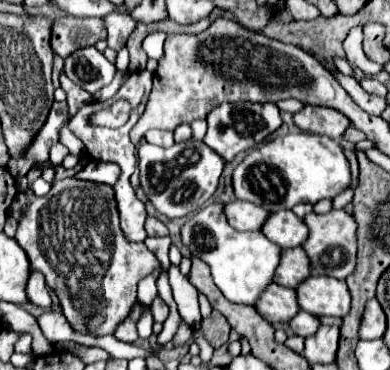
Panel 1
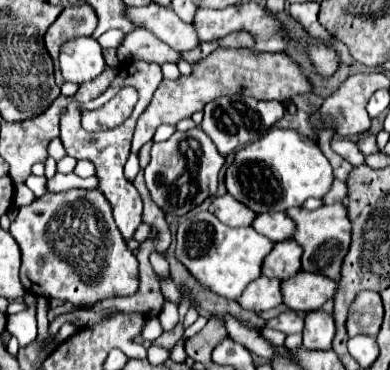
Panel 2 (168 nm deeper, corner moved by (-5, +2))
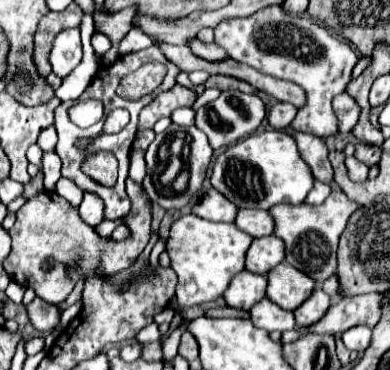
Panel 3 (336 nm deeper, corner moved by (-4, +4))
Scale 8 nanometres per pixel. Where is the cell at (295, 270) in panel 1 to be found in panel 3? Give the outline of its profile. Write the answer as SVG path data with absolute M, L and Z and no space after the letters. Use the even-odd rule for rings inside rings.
M262 236L254 238L248 252L246 252L246 270L254 274L266 274L270 268L280 264L282 256L282 240L276 236Z

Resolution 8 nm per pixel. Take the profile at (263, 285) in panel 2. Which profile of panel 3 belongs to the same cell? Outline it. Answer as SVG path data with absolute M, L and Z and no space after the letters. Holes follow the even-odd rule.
M242 270L230 280L222 296L230 308L248 310L266 296L266 278L260 274L250 274Z

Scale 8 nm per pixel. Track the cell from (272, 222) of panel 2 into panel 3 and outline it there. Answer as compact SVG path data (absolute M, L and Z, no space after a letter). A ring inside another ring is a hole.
M248 208L238 210L238 214L234 218L234 224L242 232L246 232L246 234L250 234L254 238L268 236L274 230L274 220L272 220L272 216L268 212L250 212Z

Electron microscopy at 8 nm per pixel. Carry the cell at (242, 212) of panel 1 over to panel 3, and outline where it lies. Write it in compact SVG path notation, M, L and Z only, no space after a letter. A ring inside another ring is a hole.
M210 188L204 192L204 196L200 198L200 202L196 206L192 206L192 214L204 218L204 220L212 220L212 222L234 222L238 208L234 208L234 204L230 204L230 200L226 200L218 190Z

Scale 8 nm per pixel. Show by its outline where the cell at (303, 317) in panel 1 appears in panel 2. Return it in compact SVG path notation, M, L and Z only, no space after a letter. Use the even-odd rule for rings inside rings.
M285 312L285 314L279 314L277 318L269 320L267 322L269 328L275 328L275 330L281 330L285 334L295 334L295 332L303 332L305 324L303 324L303 318L299 318L297 314L293 312Z

